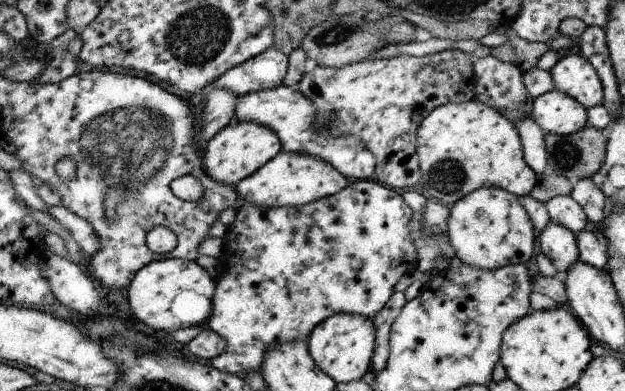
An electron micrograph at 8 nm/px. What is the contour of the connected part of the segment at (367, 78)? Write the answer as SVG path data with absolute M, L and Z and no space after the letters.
M449 49L424 57L397 55L390 59L369 59L341 68L316 66L301 79L297 91L315 105L315 117L311 123L315 136L319 136L322 142L346 135L357 136L376 159L375 179L381 185L389 185L391 189L402 192L415 187L421 179L416 136L423 119L437 107L469 102L476 98L474 63L473 55L459 49Z

